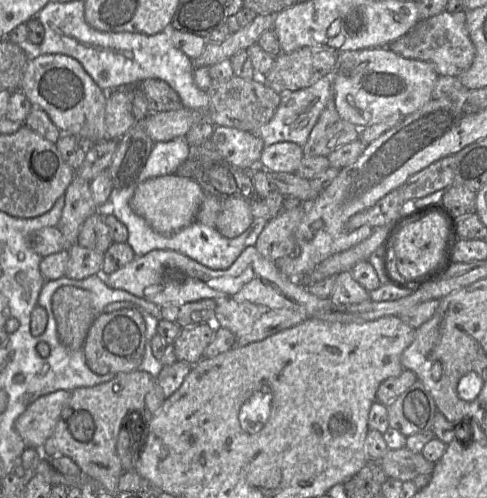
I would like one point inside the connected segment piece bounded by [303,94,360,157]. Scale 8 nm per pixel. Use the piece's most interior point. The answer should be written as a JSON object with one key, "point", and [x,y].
{"point":[331,131]}

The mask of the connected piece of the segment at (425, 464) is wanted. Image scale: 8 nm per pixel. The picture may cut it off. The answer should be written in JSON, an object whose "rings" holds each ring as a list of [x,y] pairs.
{"rings":[[[406,447],[388,449],[379,464],[388,477],[402,482],[413,481],[419,475],[431,475],[435,466],[435,463],[427,461],[421,453],[413,453]]]}

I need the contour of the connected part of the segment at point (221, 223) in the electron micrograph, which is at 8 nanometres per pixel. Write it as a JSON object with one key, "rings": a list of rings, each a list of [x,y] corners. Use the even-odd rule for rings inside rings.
{"rings":[[[229,197],[222,200],[222,209],[215,229],[226,238],[235,238],[255,223],[247,200]]]}

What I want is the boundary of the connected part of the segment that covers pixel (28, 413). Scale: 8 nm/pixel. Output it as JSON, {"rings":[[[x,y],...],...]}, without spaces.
{"rings":[[[58,390],[37,398],[14,422],[27,447],[41,450],[53,433],[71,391]]]}

